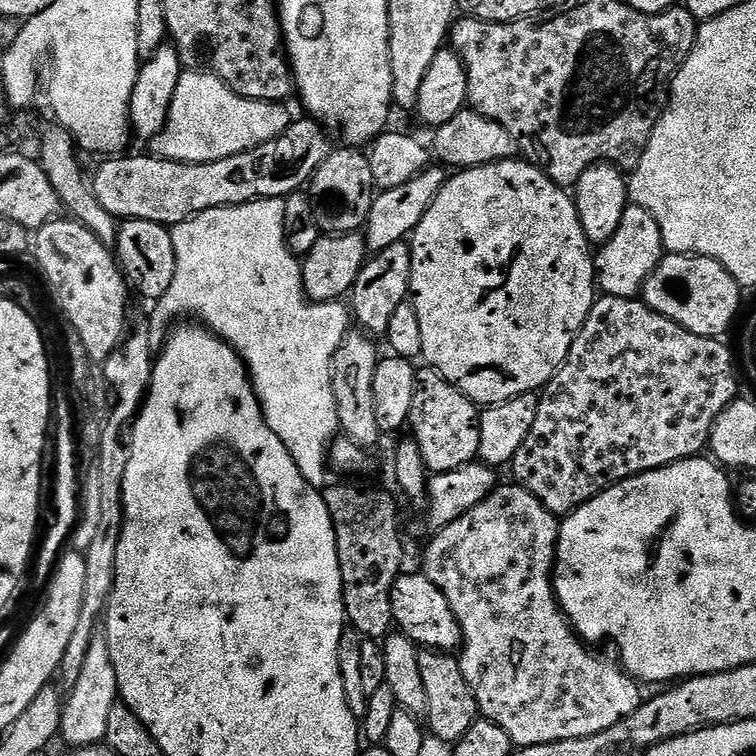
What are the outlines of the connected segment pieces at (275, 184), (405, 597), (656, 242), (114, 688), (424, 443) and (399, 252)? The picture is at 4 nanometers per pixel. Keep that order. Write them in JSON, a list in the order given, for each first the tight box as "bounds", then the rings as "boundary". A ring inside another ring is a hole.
[{"bounds":[94,119,330,226],"boundary":[[[293,119],[281,136],[262,142],[262,146],[214,162],[183,164],[177,160],[161,160],[155,154],[120,154],[105,159],[96,176],[94,172],[98,202],[120,222],[145,220],[175,226],[206,210],[289,196],[311,181],[330,151],[329,133],[324,125],[318,120],[303,119]]]},{"bounds":[390,571,464,654],"boundary":[[[405,571],[396,579],[390,590],[390,610],[393,625],[421,649],[452,654],[464,643],[458,618],[454,618],[454,610],[450,610],[446,594],[442,594],[442,590],[438,590],[423,571]]]},{"bounds":[595,203,666,300],"boundary":[[[629,203],[622,214],[622,223],[610,242],[599,245],[595,253],[596,282],[599,291],[606,296],[617,296],[631,300],[639,297],[644,291],[646,278],[654,274],[660,259],[666,254],[662,242],[662,230],[658,230],[658,222],[654,222],[654,214],[650,210],[642,210],[642,206]]]},{"bounds":[60,634,118,748],"boundary":[[[97,634],[90,642],[90,650],[86,652],[86,663],[78,674],[78,682],[70,686],[67,693],[60,736],[72,748],[85,748],[91,744],[98,744],[104,740],[106,725],[110,719],[110,710],[118,702],[118,678],[114,674],[114,662],[110,660],[110,646],[103,635]]]},{"bounds":[408,366,479,473],"boundary":[[[427,366],[421,367],[416,374],[414,406],[410,410],[408,424],[412,428],[411,439],[416,441],[418,450],[422,450],[422,462],[429,473],[458,470],[479,457],[477,405],[449,384],[446,378],[442,378],[439,372]]]},{"bounds":[350,240,412,338],"boundary":[[[399,240],[394,246],[375,253],[358,274],[350,293],[350,312],[361,329],[373,338],[387,337],[390,318],[398,306],[406,303],[410,296],[412,282],[412,246]]]}]

